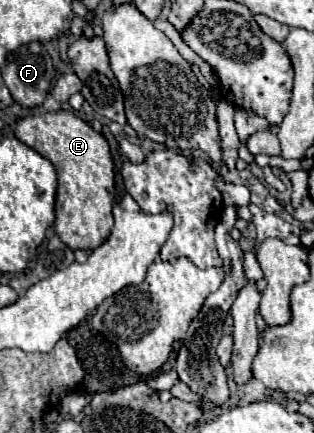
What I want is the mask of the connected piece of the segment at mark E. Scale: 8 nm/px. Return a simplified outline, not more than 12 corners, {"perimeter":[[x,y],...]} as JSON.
{"perimeter":[[76,114],[26,116],[16,138],[58,174],[54,232],[94,250],[114,226],[114,162]]}

